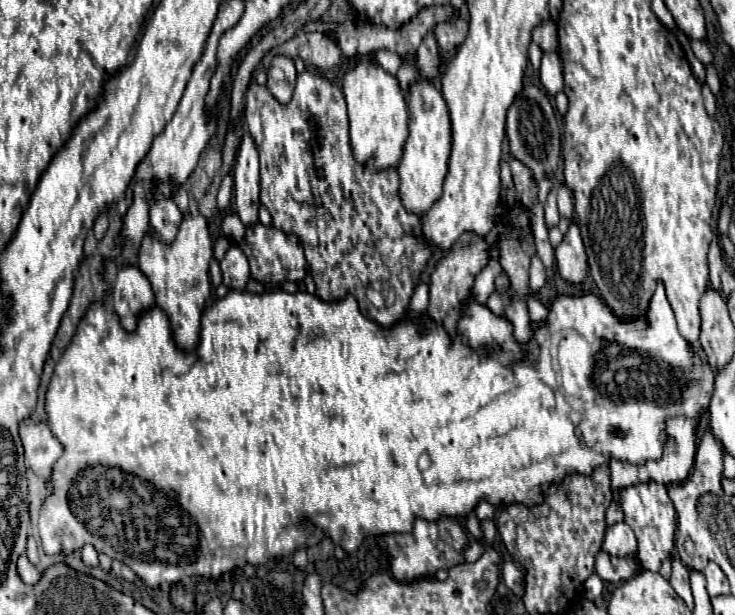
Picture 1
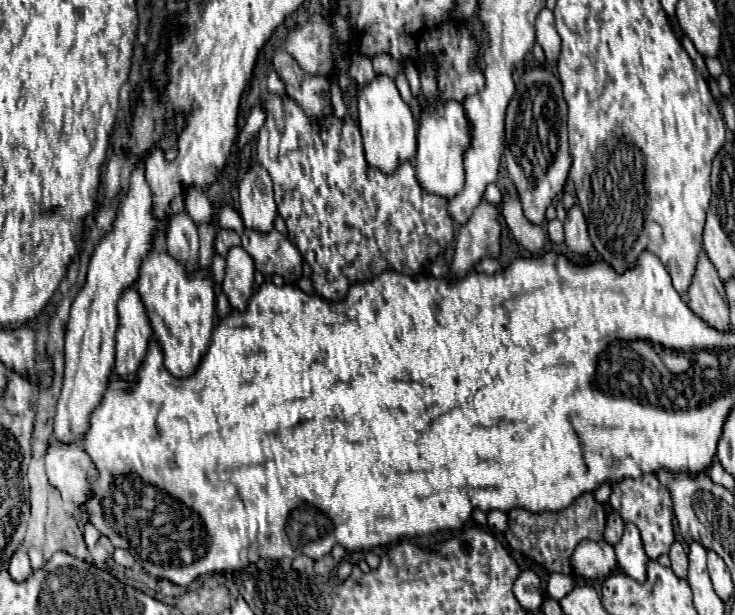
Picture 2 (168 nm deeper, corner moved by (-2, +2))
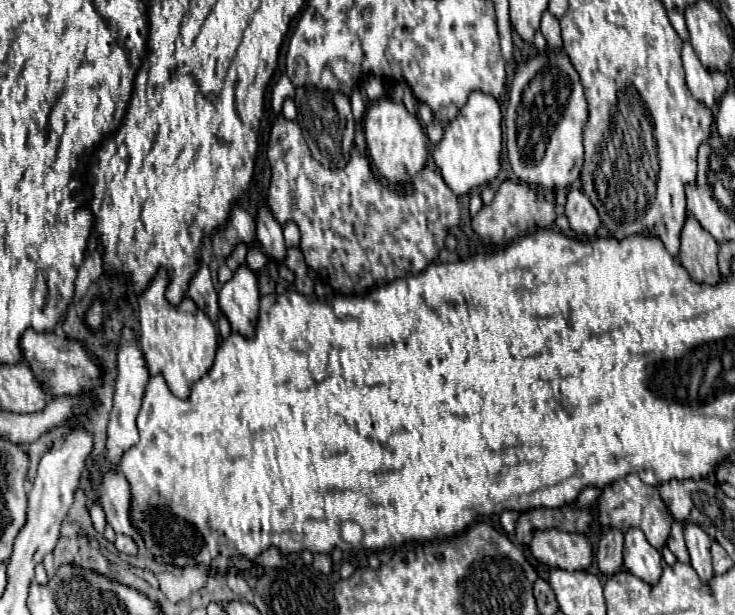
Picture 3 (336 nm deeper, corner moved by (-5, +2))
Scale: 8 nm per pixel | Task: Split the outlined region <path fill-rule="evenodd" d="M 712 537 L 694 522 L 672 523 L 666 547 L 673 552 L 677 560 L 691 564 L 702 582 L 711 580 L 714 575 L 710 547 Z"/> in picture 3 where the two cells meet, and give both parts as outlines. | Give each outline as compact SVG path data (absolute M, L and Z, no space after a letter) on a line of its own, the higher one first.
M674 520L672 523L666 547L673 552L677 560L690 564L690 556L684 539L684 523L681 523L681 521Z
M694 522L684 524L684 539L690 556L690 564L702 582L711 580L714 575L710 547L712 537Z

